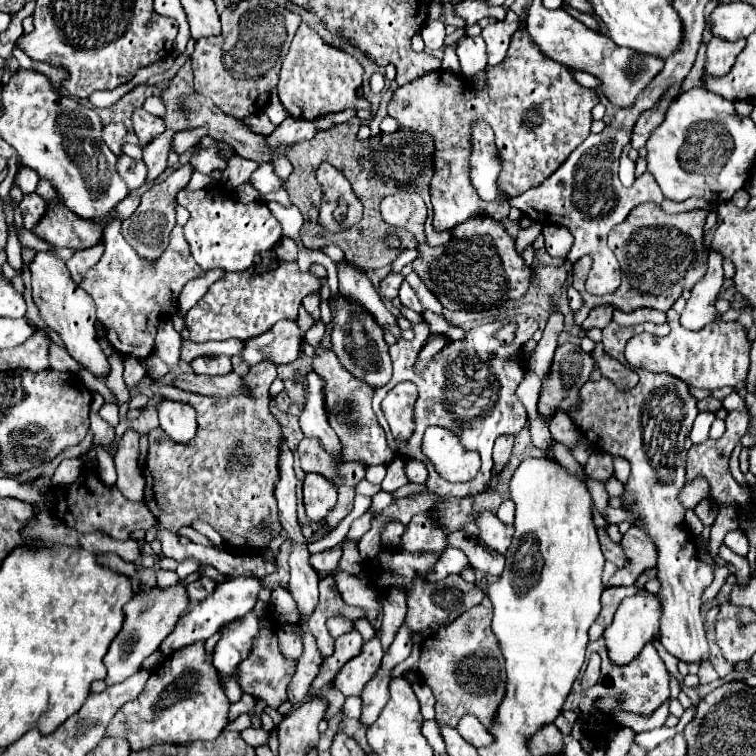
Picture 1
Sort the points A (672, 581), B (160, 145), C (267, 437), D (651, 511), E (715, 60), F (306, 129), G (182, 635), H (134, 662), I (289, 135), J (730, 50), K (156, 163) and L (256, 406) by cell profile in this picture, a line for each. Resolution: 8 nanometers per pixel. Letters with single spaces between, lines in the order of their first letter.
A D
B K
C L
E J
F I
G
H

